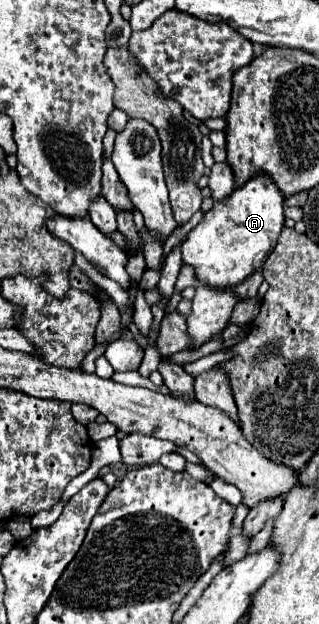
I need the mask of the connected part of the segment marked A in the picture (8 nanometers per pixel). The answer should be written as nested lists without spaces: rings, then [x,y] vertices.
[[[258,174],[244,186],[236,188],[224,202],[216,202],[214,208],[204,214],[202,222],[186,234],[180,244],[182,264],[194,268],[198,282],[208,288],[232,288],[242,284],[262,266],[266,256],[272,252],[282,226],[284,194],[266,174]]]

